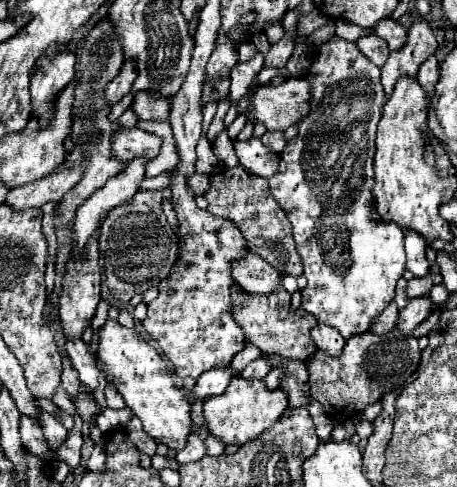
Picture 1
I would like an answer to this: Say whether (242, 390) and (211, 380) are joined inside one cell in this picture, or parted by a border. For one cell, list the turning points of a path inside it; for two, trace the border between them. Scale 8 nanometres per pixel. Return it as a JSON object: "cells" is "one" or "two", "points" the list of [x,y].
{"cells":"two","points":[[203,402],[208,397],[222,395],[232,382],[232,379],[240,375]]}

